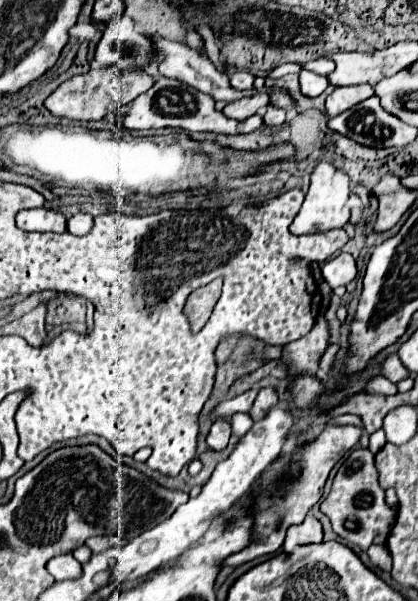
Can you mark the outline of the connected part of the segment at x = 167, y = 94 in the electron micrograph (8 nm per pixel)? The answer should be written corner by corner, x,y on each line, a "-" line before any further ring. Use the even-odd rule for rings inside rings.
160,77
156,85
152,85
140,99
136,99
128,113
122,117
122,125
126,129
160,129
160,127
180,127
184,131
212,131
212,133
252,133
264,125
262,115
252,115
244,121
230,119
214,109
214,103
210,95
204,95
202,91
196,91
194,87
188,87
186,83
180,83
176,79

